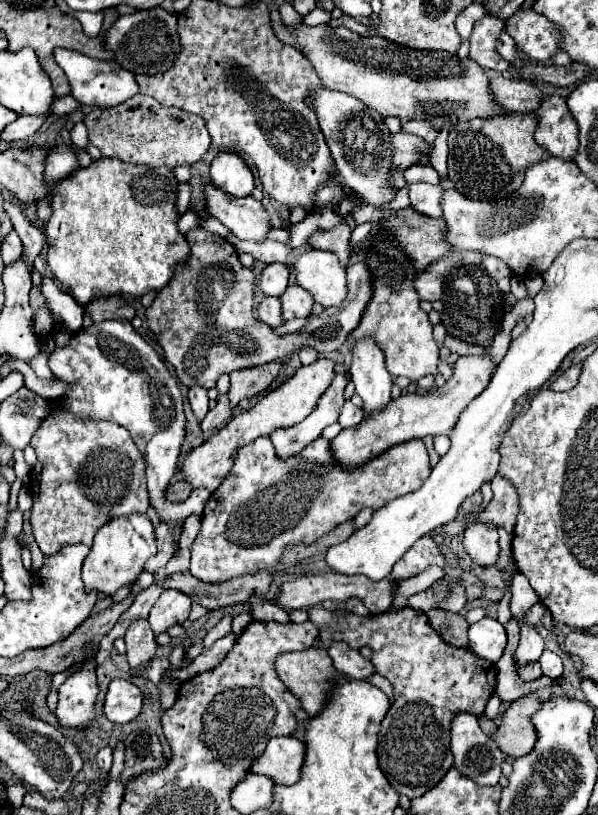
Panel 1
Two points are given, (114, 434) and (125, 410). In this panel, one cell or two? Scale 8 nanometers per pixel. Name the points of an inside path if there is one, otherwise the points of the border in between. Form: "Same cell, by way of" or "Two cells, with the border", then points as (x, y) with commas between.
Two cells, with the border (56, 409), (59, 411), (71, 411), (81, 418), (92, 418), (117, 423), (129, 431), (133, 442), (138, 446), (146, 462), (147, 490), (151, 505)

